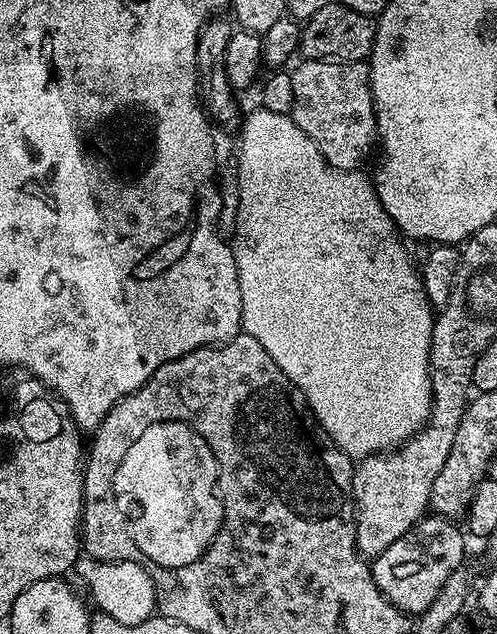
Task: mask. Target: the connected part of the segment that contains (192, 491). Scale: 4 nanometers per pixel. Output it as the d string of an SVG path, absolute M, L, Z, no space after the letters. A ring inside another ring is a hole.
M152 425L149 429L149 439L150 443L152 441L151 448L149 448L149 443L146 451L148 450L147 455L151 458L151 471L155 474L157 482L171 487L167 491L167 495L171 499L143 499L143 454L146 451L145 443L137 443L131 449L131 453L127 455L123 467L117 475L117 499L121 505L121 513L123 513L121 533L129 533L129 540L133 544L134 550L138 554L140 551L144 555L142 558L148 563L167 567L187 565L203 555L203 551L209 547L209 539L219 523L219 511L221 511L219 509L219 491L213 489L213 485L217 481L217 471L215 471L213 461L217 461L217 456L213 455L213 451L207 451L205 443L199 437L195 437L191 431L187 431L185 427L179 427L179 425ZM174 451L183 455L185 462L195 462L196 467L171 467L171 454Z

